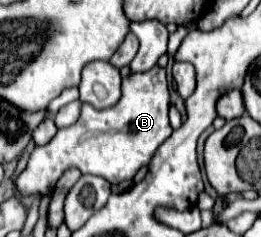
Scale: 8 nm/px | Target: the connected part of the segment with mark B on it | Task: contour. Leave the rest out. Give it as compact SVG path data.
M154 66L148 72L122 78L122 96L116 106L96 110L94 106L82 104L76 124L58 130L48 144L34 148L28 166L16 178L18 192L22 196L52 196L54 184L70 168L78 168L82 174L104 176L110 184L132 180L134 174L150 162L158 146L172 134L168 106L170 90L164 68Z

